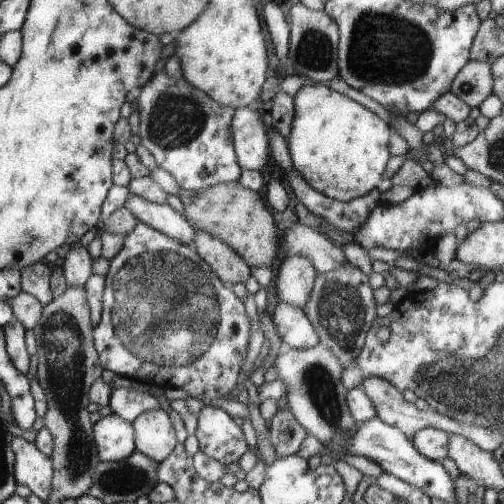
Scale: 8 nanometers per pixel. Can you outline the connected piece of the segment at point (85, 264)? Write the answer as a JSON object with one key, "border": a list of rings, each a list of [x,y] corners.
{"border":[[[79,243],[70,245],[70,250],[63,259],[62,268],[67,286],[86,288],[88,278],[93,275],[92,266],[94,262],[86,247]]]}

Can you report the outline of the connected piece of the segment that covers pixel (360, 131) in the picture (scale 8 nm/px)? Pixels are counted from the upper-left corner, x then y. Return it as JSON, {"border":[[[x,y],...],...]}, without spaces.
{"border":[[[307,82],[294,97],[295,119],[292,120],[290,136],[286,138],[293,169],[316,191],[328,198],[339,201],[351,201],[364,196],[378,188],[386,162],[390,160],[388,142],[390,140],[390,126],[368,108],[362,106],[334,90],[330,90],[324,83]]]}

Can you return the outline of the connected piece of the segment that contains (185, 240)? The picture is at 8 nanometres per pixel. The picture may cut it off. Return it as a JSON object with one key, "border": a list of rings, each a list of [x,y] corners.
{"border":[[[130,192],[125,208],[128,209],[140,223],[156,229],[156,232],[171,236],[180,244],[192,246],[194,227],[178,211],[169,204],[154,204],[145,198],[140,198]]]}

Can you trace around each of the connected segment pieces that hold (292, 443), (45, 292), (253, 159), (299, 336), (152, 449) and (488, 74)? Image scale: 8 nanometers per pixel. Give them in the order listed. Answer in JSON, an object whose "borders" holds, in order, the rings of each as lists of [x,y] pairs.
{"borders":[[[[290,409],[278,410],[275,416],[267,422],[267,427],[270,430],[276,457],[280,456],[280,458],[296,454],[304,439],[309,435],[294,418]]],[[[46,260],[24,268],[20,274],[21,291],[34,296],[43,306],[50,304],[56,298],[56,288],[52,288],[52,272],[56,269],[53,263]]],[[[251,106],[238,107],[235,114],[235,122],[231,124],[234,133],[234,145],[238,153],[238,161],[243,170],[260,171],[268,160],[268,134],[266,134],[265,122],[262,122],[258,114],[258,108]]],[[[281,302],[276,306],[271,318],[285,346],[306,350],[320,343],[312,321],[306,318],[306,314],[298,306]]],[[[163,409],[144,412],[131,421],[135,427],[137,450],[156,464],[162,462],[178,442],[170,416]]],[[[468,61],[454,77],[450,91],[471,108],[478,108],[493,92],[491,64]]]]}

